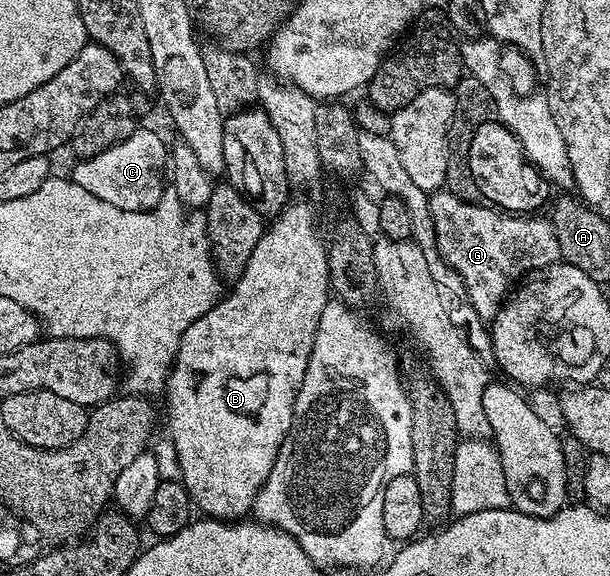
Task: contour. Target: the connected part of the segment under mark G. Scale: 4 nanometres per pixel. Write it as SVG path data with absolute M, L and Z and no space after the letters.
M441 189L441 197L432 194L430 201L434 246L439 246L440 253L447 258L447 263L451 266L450 270L463 278L467 293L473 293L473 298L470 300L476 309L481 309L483 301L491 301L491 307L499 309L497 301L505 301L512 288L524 276L563 259L561 245L557 241L557 233L550 218L522 219L519 215L498 215L499 211L494 206L479 207L478 202L467 203L464 199L458 199L456 195L447 197L447 189Z

